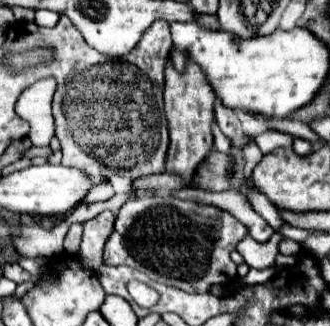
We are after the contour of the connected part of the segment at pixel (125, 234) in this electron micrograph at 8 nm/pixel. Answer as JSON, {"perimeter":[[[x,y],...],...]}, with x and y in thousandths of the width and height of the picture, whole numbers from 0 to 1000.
{"perimeter":[[[524,598],[403,604],[355,660],[312,794],[324,813],[409,819],[464,862],[561,887],[567,899],[627,899],[639,874],[682,874],[718,850],[718,813],[700,801],[694,776],[742,727],[748,696],[652,629],[609,629],[591,617],[555,623]]]}

